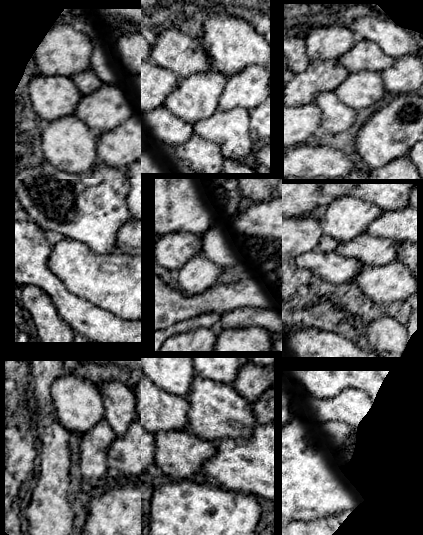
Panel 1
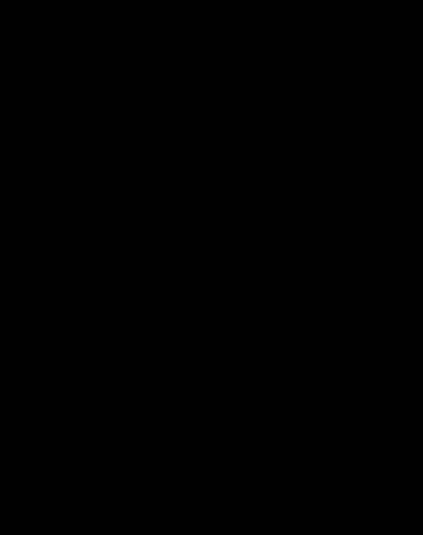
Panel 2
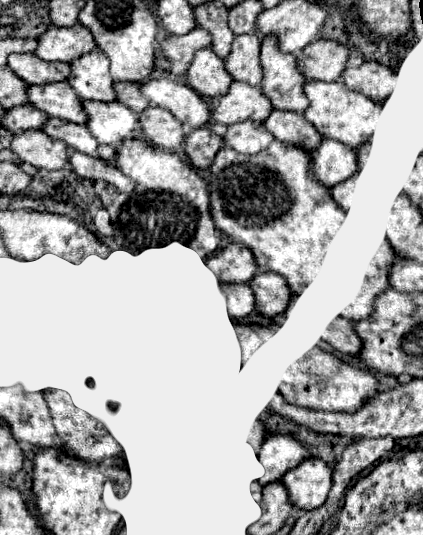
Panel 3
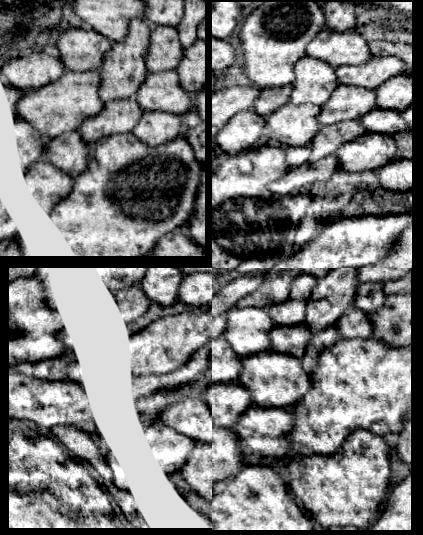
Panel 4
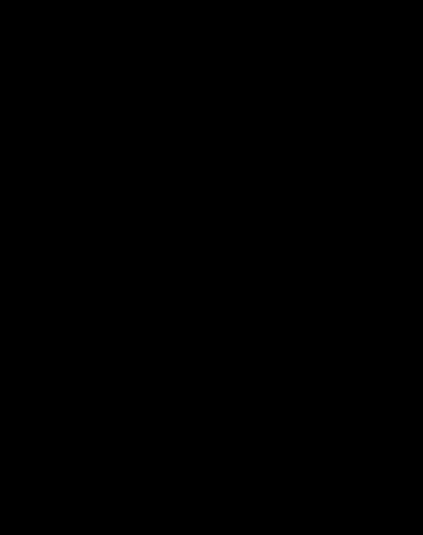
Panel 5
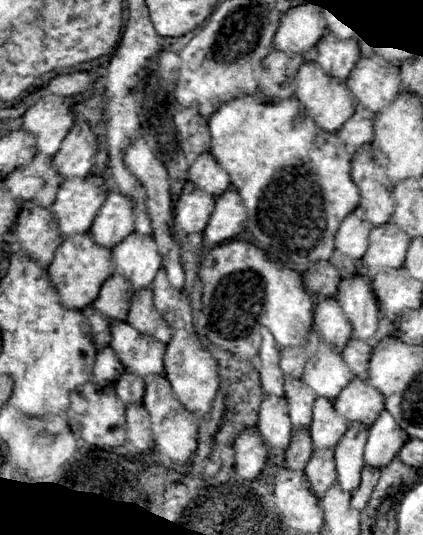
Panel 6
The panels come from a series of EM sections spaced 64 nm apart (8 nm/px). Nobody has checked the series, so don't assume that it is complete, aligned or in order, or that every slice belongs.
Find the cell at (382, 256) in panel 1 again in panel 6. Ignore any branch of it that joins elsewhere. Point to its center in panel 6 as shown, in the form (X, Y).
(301, 397)

